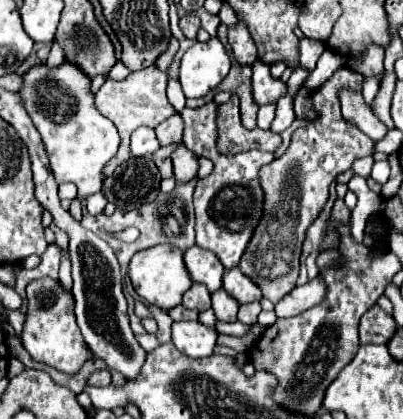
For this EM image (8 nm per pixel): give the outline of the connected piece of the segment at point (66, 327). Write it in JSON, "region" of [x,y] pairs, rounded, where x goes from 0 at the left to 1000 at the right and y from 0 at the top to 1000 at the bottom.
{"region":[[[129,666],[74,671],[69,690],[69,747],[55,790],[55,819],[74,852],[94,866],[139,876],[154,890],[194,890],[194,881],[228,852],[228,838],[213,828],[203,795],[184,757],[184,709],[164,699],[144,675],[129,680]]]}

